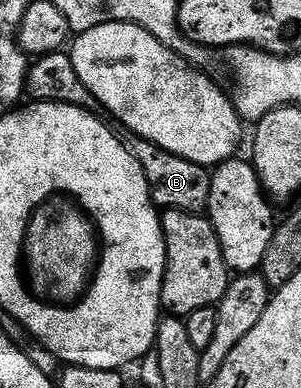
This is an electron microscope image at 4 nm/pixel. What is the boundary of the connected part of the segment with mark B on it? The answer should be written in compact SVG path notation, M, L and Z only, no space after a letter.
M68 52L43 53L30 60L25 71L25 93L31 95L33 101L61 101L64 105L80 105L82 109L96 113L113 130L119 143L123 143L123 147L127 147L129 154L139 163L149 184L149 197L154 205L161 209L182 209L188 213L201 213L206 208L208 192L211 191L210 170L204 165L164 150L113 117L111 111L101 105L99 99L83 85L83 80L76 74Z

